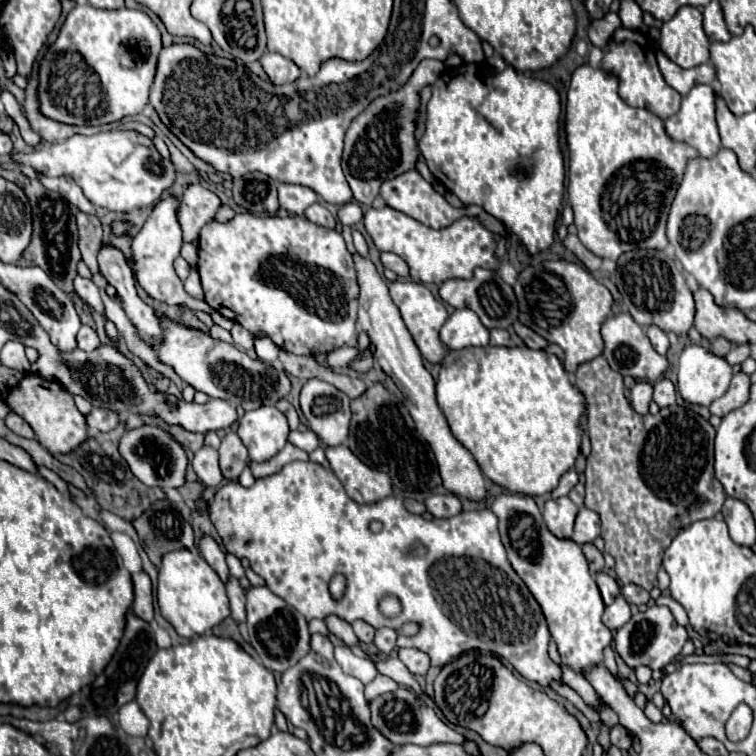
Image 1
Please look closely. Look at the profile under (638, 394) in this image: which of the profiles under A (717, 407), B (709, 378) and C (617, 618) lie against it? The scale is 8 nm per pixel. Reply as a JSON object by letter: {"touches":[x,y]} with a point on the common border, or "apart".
{"A":"apart","B":"apart","C":"apart"}

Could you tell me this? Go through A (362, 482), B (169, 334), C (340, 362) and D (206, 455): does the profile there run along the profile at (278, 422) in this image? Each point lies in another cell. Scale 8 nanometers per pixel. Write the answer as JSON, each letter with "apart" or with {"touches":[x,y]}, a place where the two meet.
{"A":"apart","B":{"touches":[259,406]},"C":"apart","D":"apart"}

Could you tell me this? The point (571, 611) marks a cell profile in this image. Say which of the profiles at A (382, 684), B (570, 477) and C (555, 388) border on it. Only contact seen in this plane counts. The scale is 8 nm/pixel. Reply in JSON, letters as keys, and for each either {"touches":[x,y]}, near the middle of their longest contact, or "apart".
{"A":"apart","B":"apart","C":{"touches":[520,493]}}

